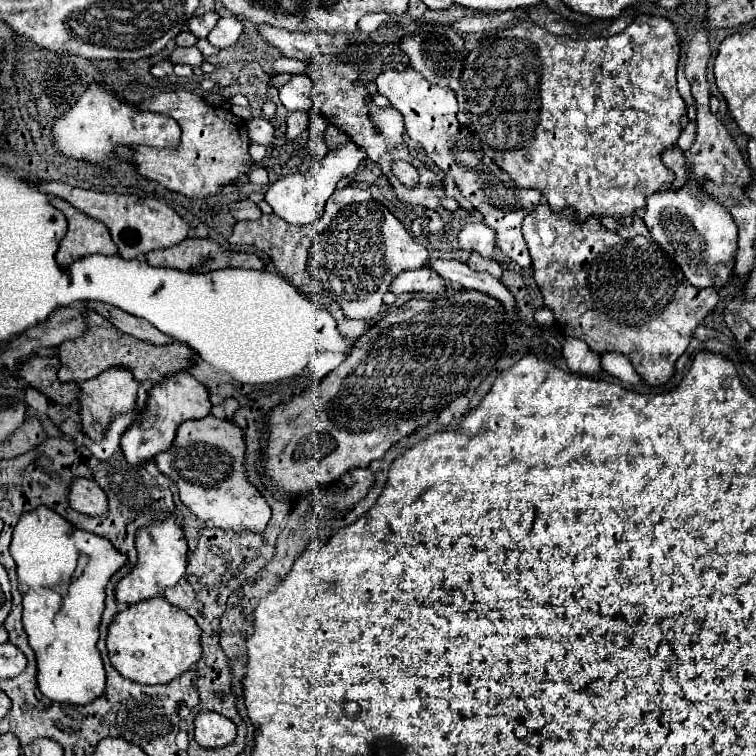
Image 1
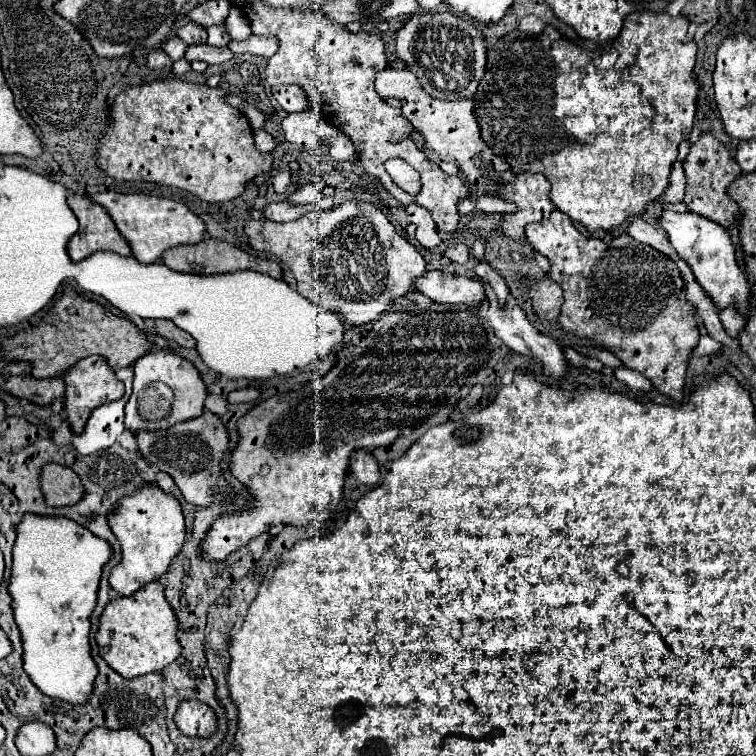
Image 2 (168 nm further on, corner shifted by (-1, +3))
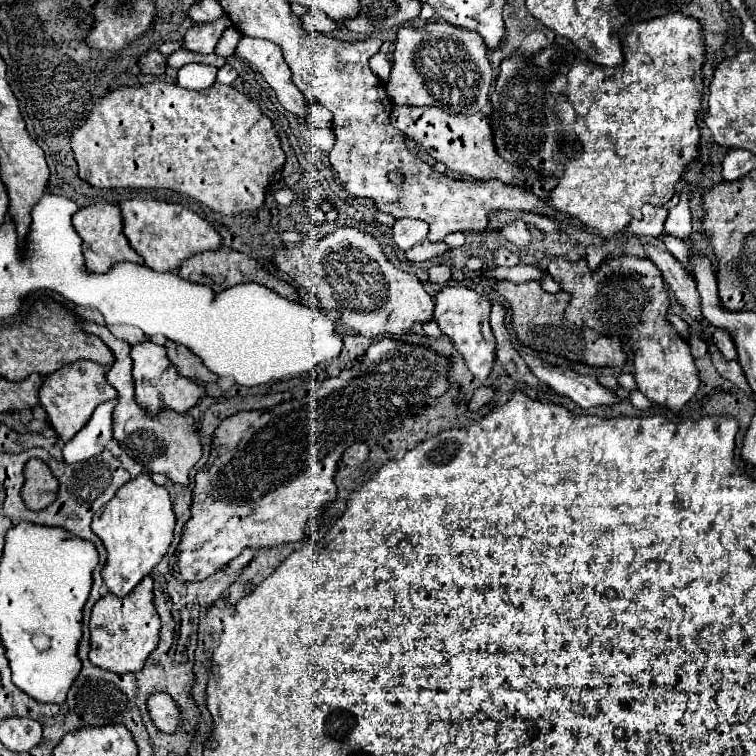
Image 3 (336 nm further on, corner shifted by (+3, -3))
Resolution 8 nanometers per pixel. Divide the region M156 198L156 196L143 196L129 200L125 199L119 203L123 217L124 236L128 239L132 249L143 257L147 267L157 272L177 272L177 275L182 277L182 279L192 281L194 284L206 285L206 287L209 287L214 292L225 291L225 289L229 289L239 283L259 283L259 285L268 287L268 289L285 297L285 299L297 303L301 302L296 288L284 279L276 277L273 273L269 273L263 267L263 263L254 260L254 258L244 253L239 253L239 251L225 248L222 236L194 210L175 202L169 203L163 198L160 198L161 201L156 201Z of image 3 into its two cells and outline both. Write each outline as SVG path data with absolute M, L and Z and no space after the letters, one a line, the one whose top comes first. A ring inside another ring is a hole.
M143 196L129 200L125 199L119 203L123 217L124 236L128 239L132 249L143 257L147 267L157 272L178 272L185 259L189 259L198 253L214 251L224 247L222 236L194 210L175 202L169 203L163 198L160 198L161 201L156 201L156 198L156 196Z
M223 247L214 251L198 253L189 259L185 259L177 275L184 280L192 281L194 284L206 285L206 287L209 287L214 292L225 291L225 289L229 289L239 283L259 283L259 285L268 287L268 289L285 297L285 299L300 303L301 299L298 296L296 288L284 279L276 277L273 273L269 273L262 264L244 253Z

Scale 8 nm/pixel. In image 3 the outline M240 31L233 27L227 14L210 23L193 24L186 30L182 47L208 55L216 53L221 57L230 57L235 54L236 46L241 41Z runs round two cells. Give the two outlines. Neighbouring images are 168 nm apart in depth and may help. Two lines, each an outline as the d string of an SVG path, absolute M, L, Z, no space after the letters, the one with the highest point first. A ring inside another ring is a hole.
M227 14L210 23L193 24L190 29L186 30L182 47L195 51L195 53L208 55L215 51L216 44L222 37L224 30L231 26L233 26L233 23L231 23Z
M227 27L224 30L222 37L218 40L216 44L215 51L216 55L221 55L221 57L230 57L230 55L235 54L236 46L238 42L241 41L242 35L236 27Z

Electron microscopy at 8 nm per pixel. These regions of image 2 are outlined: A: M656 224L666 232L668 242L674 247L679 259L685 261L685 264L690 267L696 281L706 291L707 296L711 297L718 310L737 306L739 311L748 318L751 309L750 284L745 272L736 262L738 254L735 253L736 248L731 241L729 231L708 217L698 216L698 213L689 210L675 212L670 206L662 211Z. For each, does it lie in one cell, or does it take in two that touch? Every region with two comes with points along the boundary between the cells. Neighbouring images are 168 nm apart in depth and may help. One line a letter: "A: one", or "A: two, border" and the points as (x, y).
A: one

